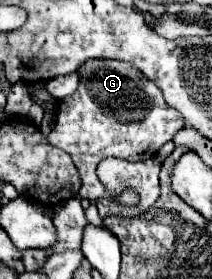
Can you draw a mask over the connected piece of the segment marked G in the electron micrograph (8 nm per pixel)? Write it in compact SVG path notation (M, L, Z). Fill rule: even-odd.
M89 60L79 68L79 76L81 84L77 92L59 100L53 130L47 140L71 154L81 174L79 196L95 202L105 196L105 188L95 174L103 156L119 156L129 162L153 158L159 148L173 140L175 132L185 126L185 120L163 100L161 90L151 80L147 82L143 72L127 62Z

